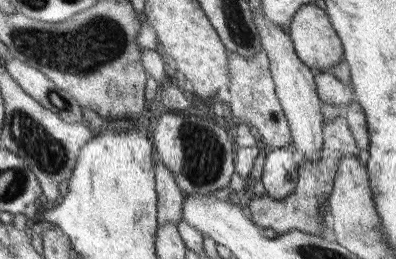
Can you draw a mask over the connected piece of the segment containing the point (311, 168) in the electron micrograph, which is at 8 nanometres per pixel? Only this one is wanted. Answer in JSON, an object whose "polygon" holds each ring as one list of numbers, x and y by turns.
{"polygon":[[343,116,333,120,323,120,322,145,316,159,303,161,303,157,298,156,298,169,296,172,296,184,294,189,281,200,273,200,265,197,264,194,255,195,249,201,250,220,255,226,271,228,275,234,283,234,290,230,299,230,305,234,322,237,325,232,325,225,322,221,322,210,320,206,326,204,327,198,333,188,336,170,342,156,357,156,357,145,352,137,347,121]]}

